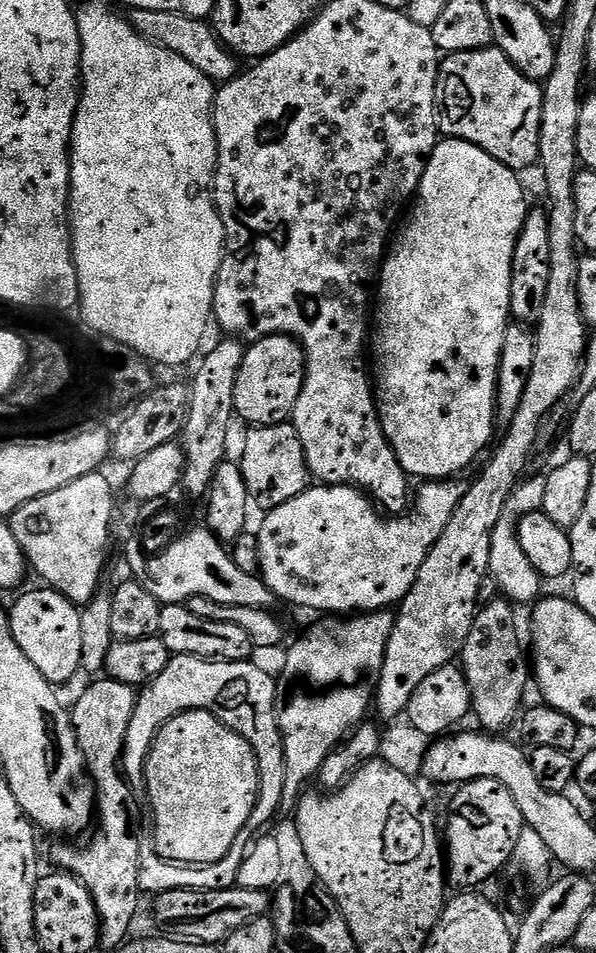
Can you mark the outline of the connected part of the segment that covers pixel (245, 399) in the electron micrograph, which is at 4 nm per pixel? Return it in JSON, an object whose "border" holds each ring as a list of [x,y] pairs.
{"border":[[[267,336],[245,351],[235,383],[237,417],[255,427],[287,423],[305,382],[304,349],[291,336]]]}

